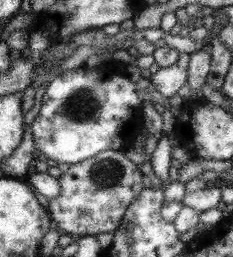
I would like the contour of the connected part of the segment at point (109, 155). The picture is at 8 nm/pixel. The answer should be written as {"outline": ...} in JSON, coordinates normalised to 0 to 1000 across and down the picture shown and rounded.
{"outline":[[[442,588],[395,619],[300,642],[292,669],[266,677],[249,708],[258,767],[197,782],[197,802],[223,856],[240,860],[245,891],[305,907],[322,930],[438,903],[502,903],[567,786],[609,751],[609,677],[524,588]]]}

